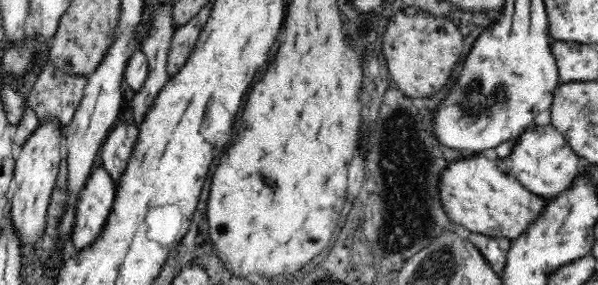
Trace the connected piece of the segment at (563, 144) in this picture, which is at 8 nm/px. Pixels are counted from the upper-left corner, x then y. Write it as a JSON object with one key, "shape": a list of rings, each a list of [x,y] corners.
{"shape":[[[532,124],[517,137],[513,151],[507,159],[513,176],[533,194],[551,200],[573,186],[575,176],[582,170],[580,156],[575,153],[565,137],[551,124]]]}

